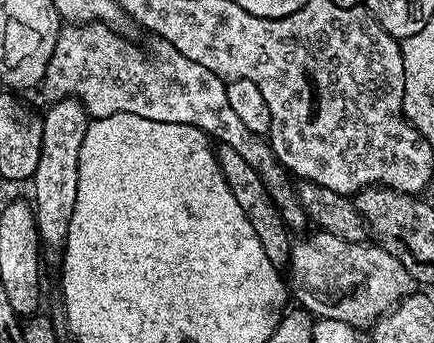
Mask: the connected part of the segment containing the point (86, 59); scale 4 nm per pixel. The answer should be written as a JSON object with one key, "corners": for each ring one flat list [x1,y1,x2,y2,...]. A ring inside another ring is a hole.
{"corners":[[66,24,58,36,56,50,48,62,48,70,40,85,40,92,47,96,47,101,79,100,86,107,86,115,99,120,112,118,112,114,136,114,140,118,152,118,152,122,172,122,196,126,206,133,211,141,232,146,243,156,244,162,260,174,272,202,278,207,282,220,291,229,297,230,301,224,307,223,306,212,298,201,298,190,291,173,276,158,270,149,270,141,266,136,258,136,234,113,228,102,227,81,221,80,212,70,200,66,200,62,192,62,192,58,184,58,167,40,155,39,150,52,145,52,138,44,122,37,121,31,115,30,109,24]]}

